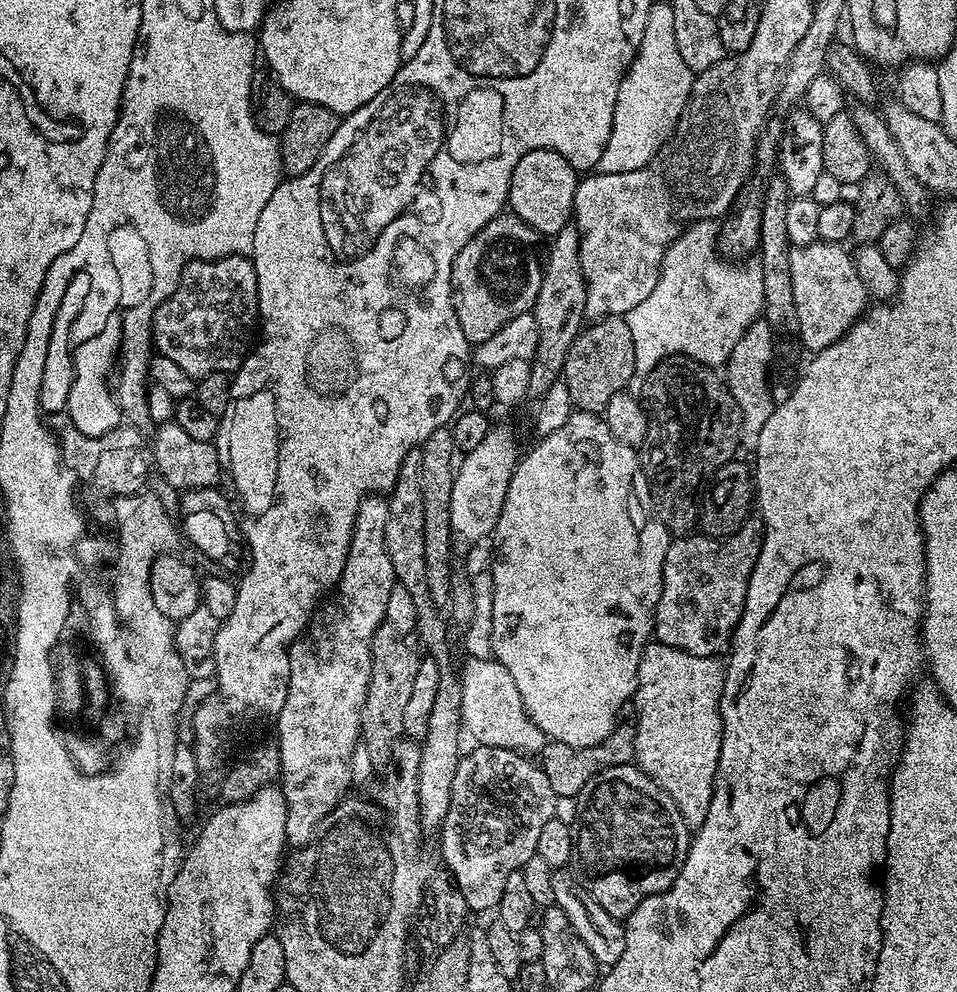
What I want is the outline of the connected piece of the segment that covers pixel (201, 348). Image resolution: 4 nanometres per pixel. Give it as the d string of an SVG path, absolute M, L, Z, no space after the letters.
M248 256L204 259L189 262L180 275L180 285L152 315L155 351L170 358L193 378L215 372L235 373L253 347L260 314L258 278Z

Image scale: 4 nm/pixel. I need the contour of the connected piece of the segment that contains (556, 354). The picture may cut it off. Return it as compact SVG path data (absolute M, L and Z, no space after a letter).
M575 226L564 228L556 236L551 237L552 249L547 249L543 261L544 277L542 290L538 290L538 298L531 314L536 319L538 330L538 346L531 360L530 386L528 396L539 398L546 395L550 386L554 386L564 375L566 354L579 334L585 327L586 317L586 286L580 265L580 230Z

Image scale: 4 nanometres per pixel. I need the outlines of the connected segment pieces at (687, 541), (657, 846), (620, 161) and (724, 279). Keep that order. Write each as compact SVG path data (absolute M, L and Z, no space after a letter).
M749 518L732 536L713 538L703 534L689 534L673 539L666 550L664 585L654 613L655 639L661 644L686 650L695 656L719 657L727 653L746 606L746 586L758 562L758 554L762 554L763 541L764 521L759 518Z
M635 763L604 769L575 797L574 843L571 867L578 883L615 920L623 921L646 898L672 887L688 856L690 829L674 798L666 794Z
M654 2L648 11L646 34L642 34L638 54L618 86L610 142L606 142L606 150L602 150L599 171L618 174L649 164L672 139L676 123L683 116L690 98L693 79L694 73L686 62L682 62L682 53L678 50L671 3Z
M698 220L695 224L689 224L666 250L664 260L660 263L660 277L658 286L654 286L654 294L649 294L645 300L638 302L638 306L634 306L634 310L626 313L630 338L634 338L637 373L647 374L667 356L678 355L689 356L708 368L719 369L727 364L731 351L746 334L747 328L755 320L761 319L764 291L759 263L729 262L718 254L717 235L716 220Z

